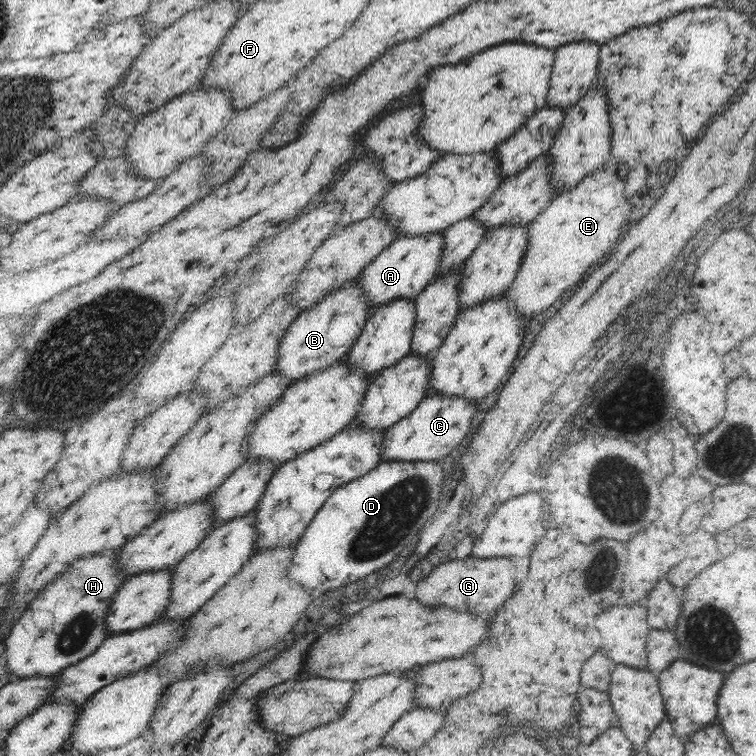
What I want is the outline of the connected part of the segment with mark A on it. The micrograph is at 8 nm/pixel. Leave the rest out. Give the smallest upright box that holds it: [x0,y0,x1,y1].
[358,231,445,306]

